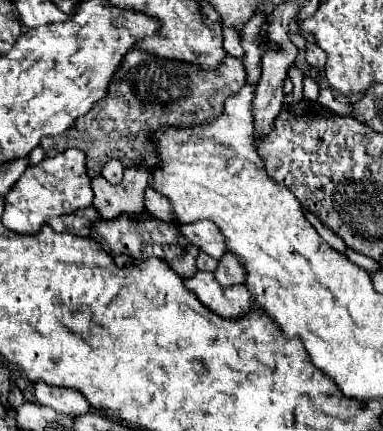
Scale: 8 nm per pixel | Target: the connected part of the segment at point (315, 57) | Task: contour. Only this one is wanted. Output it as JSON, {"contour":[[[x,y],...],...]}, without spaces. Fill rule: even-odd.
{"contour":[[[301,33],[307,41],[309,41],[309,47],[307,47],[307,63],[315,69],[323,69],[325,67],[325,51],[319,49],[313,41],[313,37],[309,37],[307,33]]]}

